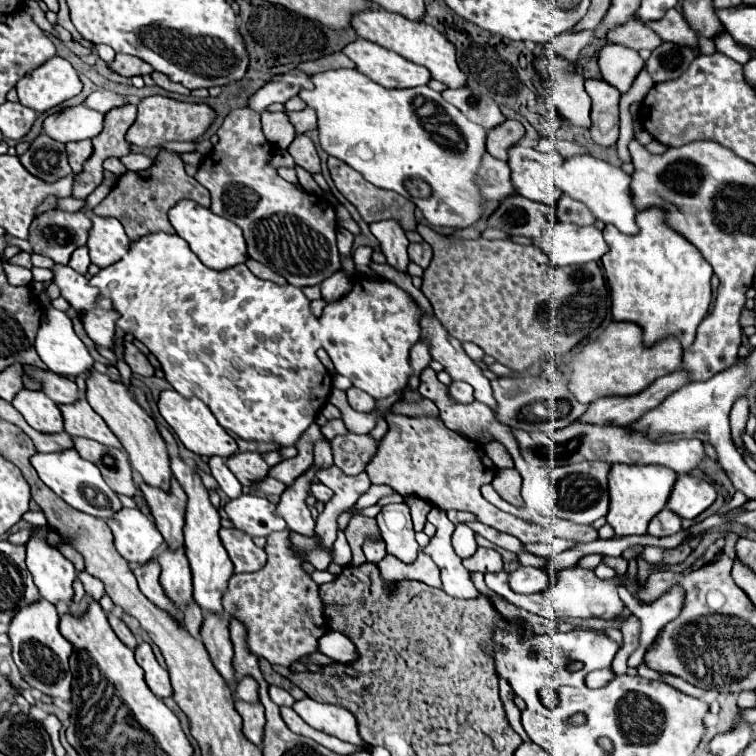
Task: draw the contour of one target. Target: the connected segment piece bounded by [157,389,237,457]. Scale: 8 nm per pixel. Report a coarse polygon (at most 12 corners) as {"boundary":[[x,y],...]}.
{"boundary":[[165,389],[161,417],[201,457],[229,457],[235,439],[199,399]]}

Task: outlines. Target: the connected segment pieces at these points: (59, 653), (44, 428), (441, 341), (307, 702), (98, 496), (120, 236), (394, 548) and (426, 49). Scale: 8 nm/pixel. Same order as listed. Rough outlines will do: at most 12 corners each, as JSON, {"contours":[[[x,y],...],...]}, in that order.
{"contours":[[[53,603],[19,611],[13,659],[37,691],[71,701],[73,645]],[[23,387],[11,403],[33,429],[63,431],[57,403]],[[423,313],[431,357],[475,399],[497,407],[491,381],[437,319]],[[309,697],[293,709],[311,727],[365,747],[347,709]],[[77,449],[35,453],[31,465],[67,505],[107,519],[121,507]],[[91,215],[91,263],[107,267],[131,241],[119,219]],[[405,503],[375,517],[387,553],[411,563],[419,545]],[[371,7],[353,29],[423,65],[451,89],[467,87],[457,49],[423,21]]]}

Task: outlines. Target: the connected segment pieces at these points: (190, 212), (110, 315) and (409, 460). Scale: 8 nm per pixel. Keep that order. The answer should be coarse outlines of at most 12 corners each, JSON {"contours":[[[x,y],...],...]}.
{"contours":[[[191,199],[169,211],[207,267],[247,261],[241,229]],[[55,263],[53,283],[95,345],[111,347],[117,319],[87,277]],[[387,413],[365,469],[403,497],[543,543],[481,495],[495,467],[439,419]]]}

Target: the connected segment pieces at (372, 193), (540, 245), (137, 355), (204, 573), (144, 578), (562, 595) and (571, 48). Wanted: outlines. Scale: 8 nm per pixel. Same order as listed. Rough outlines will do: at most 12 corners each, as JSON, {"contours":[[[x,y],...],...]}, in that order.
{"contours":[[[329,157],[335,187],[367,223],[401,219],[415,229],[415,205],[367,183],[341,159]],[[553,223],[533,245],[559,267],[599,261],[597,227]],[[125,341],[123,359],[135,375],[151,377],[153,367],[131,341]],[[171,457],[189,497],[185,555],[193,597],[225,615],[233,563],[219,539],[219,511],[195,469]],[[155,559],[133,569],[143,595],[179,621],[181,611],[159,585],[161,567]],[[553,569],[547,591],[511,591],[507,571],[487,573],[491,591],[547,619],[615,619],[617,587],[589,569]],[[595,31],[563,33],[547,45],[547,57],[577,59]]]}

